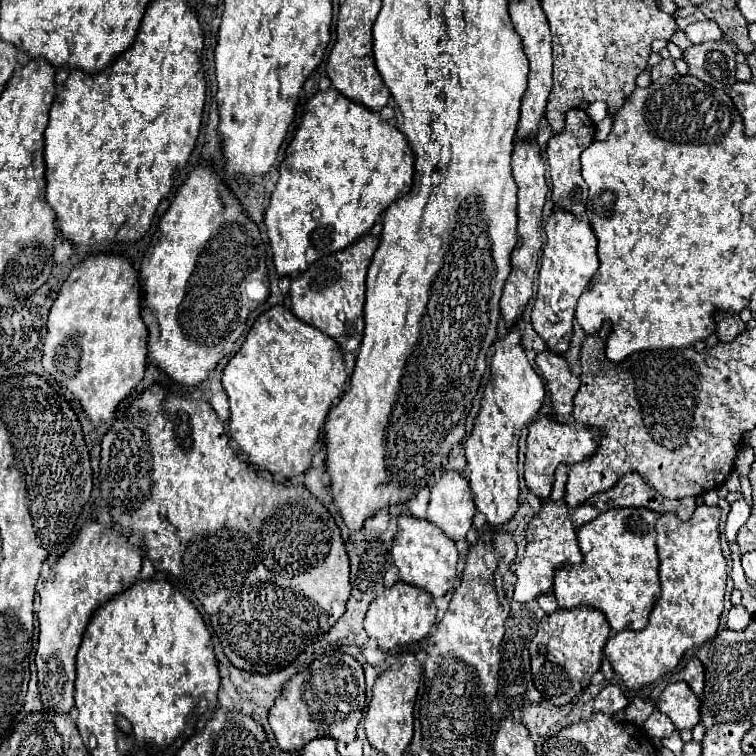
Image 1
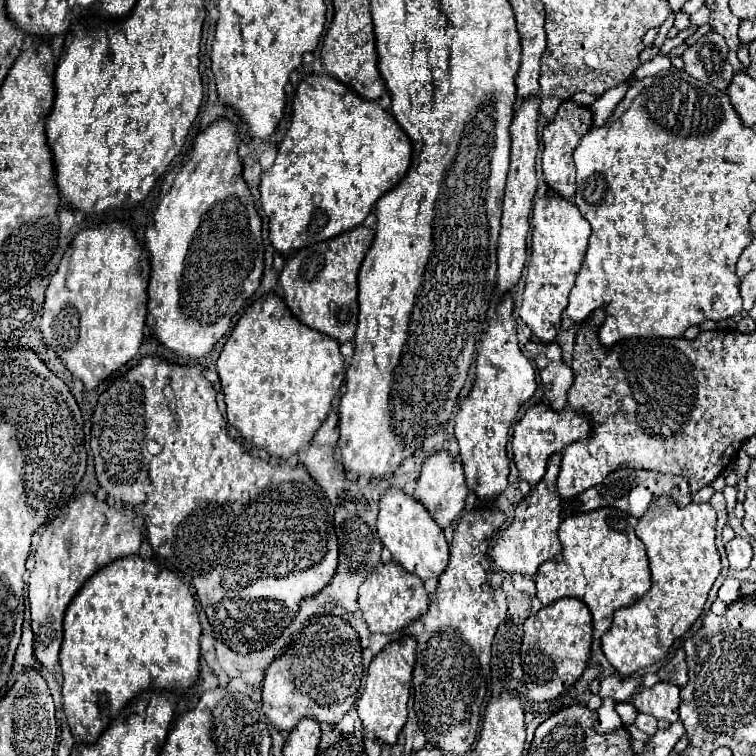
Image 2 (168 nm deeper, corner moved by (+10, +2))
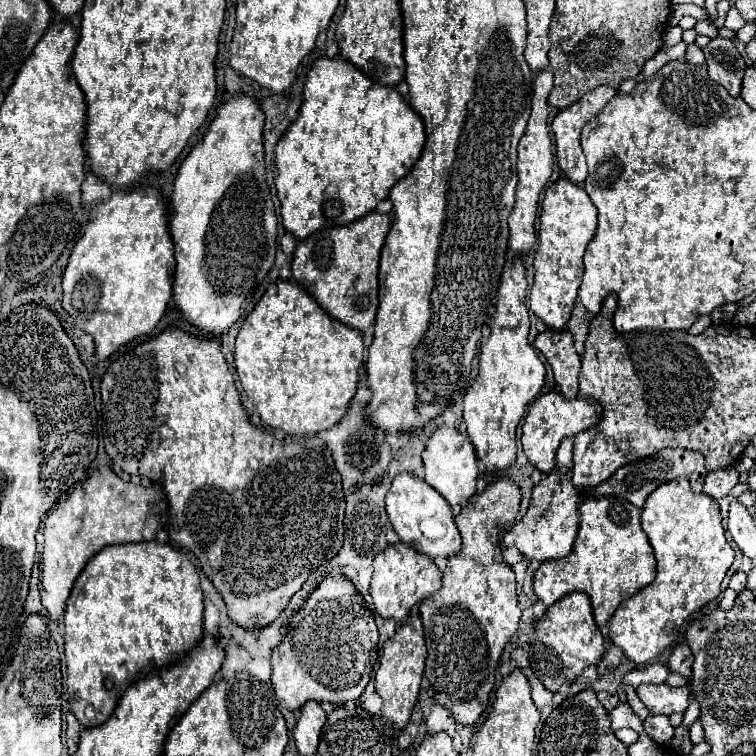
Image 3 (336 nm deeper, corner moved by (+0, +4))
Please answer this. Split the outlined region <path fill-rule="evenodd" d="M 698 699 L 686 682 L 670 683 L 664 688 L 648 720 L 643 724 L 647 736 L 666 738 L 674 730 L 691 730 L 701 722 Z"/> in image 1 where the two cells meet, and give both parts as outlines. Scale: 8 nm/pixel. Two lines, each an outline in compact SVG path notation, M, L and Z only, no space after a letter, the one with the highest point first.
M678 681L664 688L655 708L668 716L677 730L691 730L701 722L700 703L690 686Z
M657 709L652 712L651 716L643 725L643 729L645 729L647 736L661 739L670 736L674 730L677 729L674 727L674 724L671 724L670 718Z

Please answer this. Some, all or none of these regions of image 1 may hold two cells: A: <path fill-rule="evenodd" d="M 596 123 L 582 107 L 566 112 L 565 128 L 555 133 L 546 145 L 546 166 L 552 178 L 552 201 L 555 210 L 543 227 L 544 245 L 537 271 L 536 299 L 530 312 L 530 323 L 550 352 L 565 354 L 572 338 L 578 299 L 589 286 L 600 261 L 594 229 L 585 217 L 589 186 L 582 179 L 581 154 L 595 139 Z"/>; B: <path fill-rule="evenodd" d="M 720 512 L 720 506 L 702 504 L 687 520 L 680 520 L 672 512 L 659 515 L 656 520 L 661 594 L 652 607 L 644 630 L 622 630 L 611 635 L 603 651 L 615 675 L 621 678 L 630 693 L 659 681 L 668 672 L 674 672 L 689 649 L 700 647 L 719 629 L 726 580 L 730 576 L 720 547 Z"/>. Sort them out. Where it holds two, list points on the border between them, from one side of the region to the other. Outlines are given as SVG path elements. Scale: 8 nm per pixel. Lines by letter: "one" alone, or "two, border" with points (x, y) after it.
A: two, border (555, 209), (566, 209), (575, 215), (583, 216)
B: one

